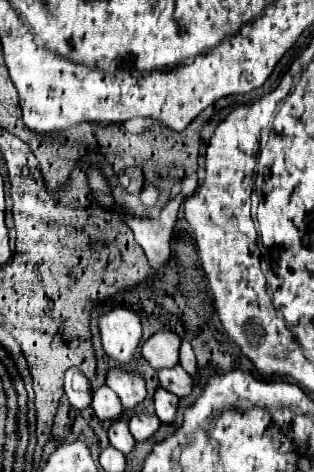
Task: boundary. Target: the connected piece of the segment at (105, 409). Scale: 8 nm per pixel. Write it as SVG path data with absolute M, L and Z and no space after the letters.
M105 385L93 391L93 401L91 407L95 411L95 415L101 421L113 421L123 413L123 407L119 405L119 399L115 397L115 393L111 393L111 389L107 389Z

